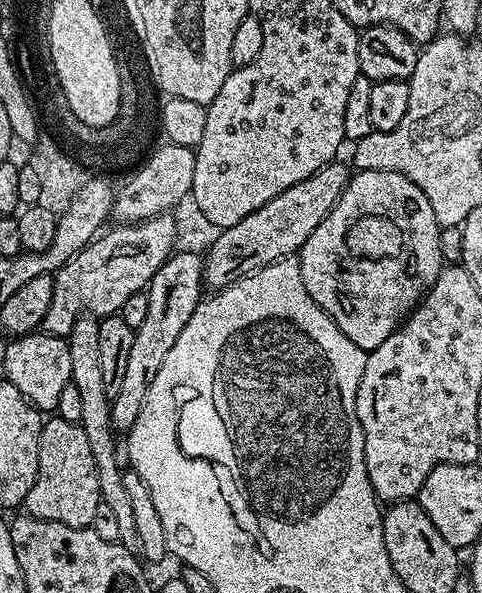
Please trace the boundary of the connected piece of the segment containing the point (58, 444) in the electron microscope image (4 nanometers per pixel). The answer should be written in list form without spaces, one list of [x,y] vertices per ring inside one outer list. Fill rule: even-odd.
[[[58,417],[51,418],[44,422],[41,429],[37,477],[25,500],[26,514],[33,519],[64,523],[70,527],[90,527],[93,513],[97,513],[97,505],[101,500],[89,437],[85,437],[82,425]]]

